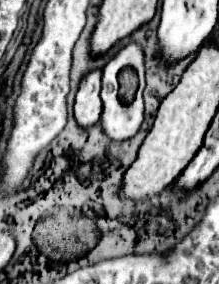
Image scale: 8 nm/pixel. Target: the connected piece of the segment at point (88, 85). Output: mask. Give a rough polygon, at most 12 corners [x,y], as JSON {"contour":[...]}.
{"contour":[[101,70],[75,96],[75,120],[89,128],[101,116]]}

